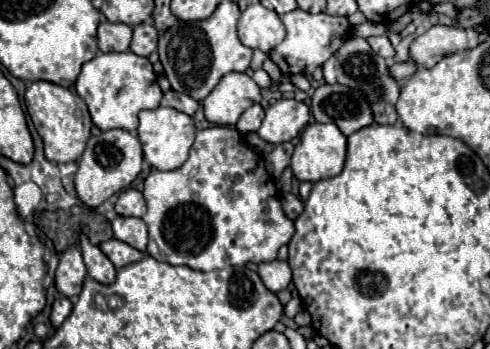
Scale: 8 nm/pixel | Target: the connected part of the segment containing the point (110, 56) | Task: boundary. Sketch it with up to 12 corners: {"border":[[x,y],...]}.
{"border":[[98,53],[76,91],[102,129],[138,127],[162,91],[146,57]]}

